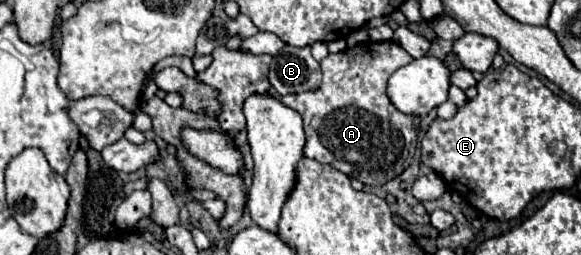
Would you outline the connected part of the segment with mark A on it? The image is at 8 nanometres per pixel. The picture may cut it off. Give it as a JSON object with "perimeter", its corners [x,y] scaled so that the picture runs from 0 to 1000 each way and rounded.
{"perimeter":[[[670,157],[670,165],[628,165],[618,180],[597,188],[594,204],[566,212],[563,227],[556,227],[552,235],[556,314],[552,314],[546,353],[497,369],[497,376],[477,376],[491,416],[511,431],[522,455],[522,502],[528,525],[522,604],[528,620],[552,635],[552,643],[566,643],[597,690],[611,690],[625,722],[656,729],[656,722],[676,706],[683,682],[690,682],[704,651],[704,635],[714,604],[721,463],[687,439],[673,408],[673,392],[666,384],[663,345],[666,345],[670,298],[683,267],[704,251],[707,235],[711,227],[676,157]]]}

